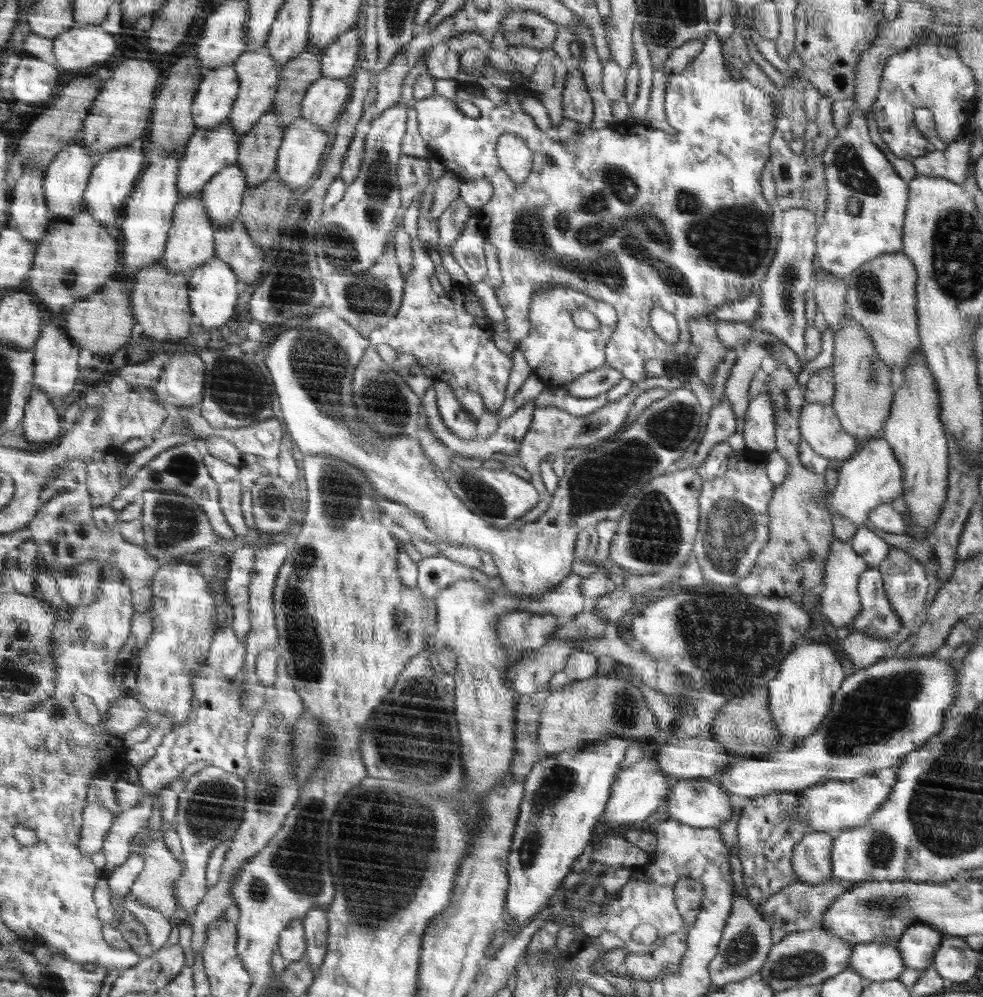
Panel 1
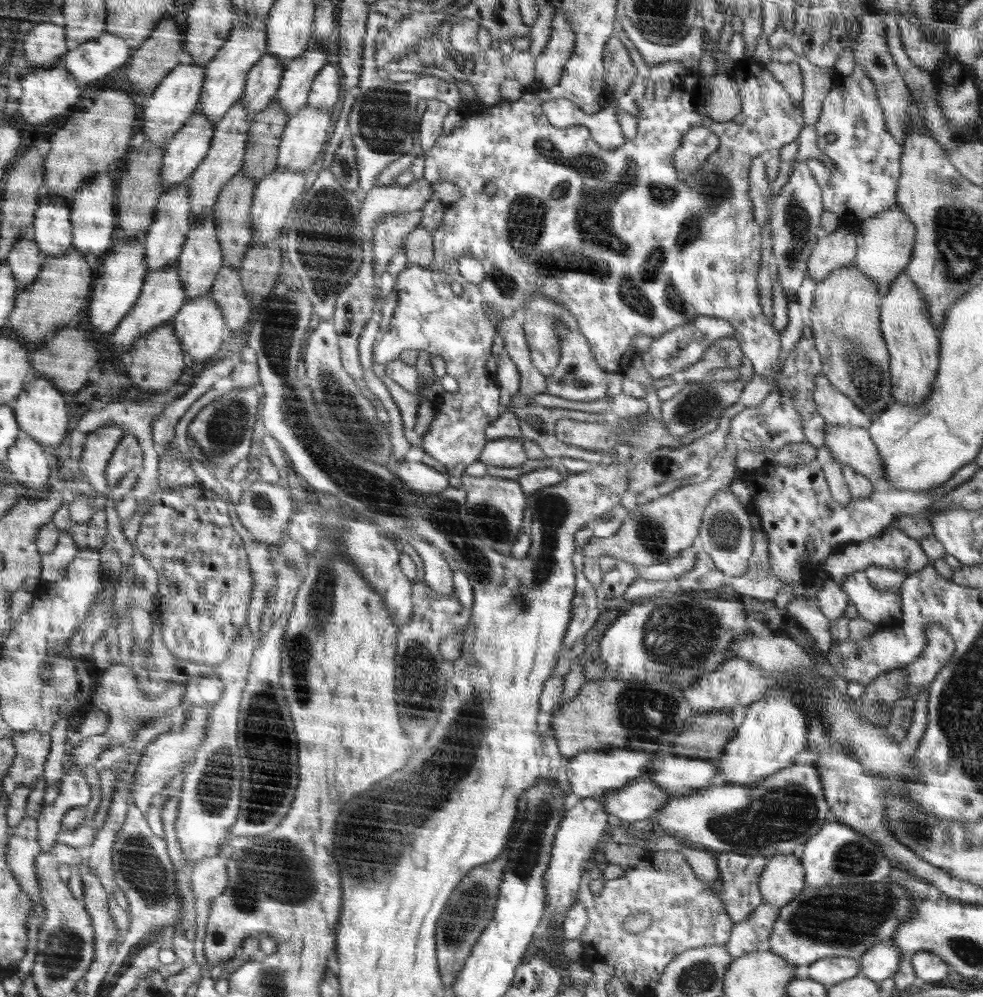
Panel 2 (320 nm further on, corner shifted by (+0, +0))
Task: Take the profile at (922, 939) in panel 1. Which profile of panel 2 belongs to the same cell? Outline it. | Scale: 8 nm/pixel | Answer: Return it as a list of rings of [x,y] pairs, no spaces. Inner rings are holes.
[[[890,940],[876,943],[870,951],[859,959],[859,974],[870,980],[892,979],[898,966],[900,966],[902,955],[898,945],[893,944]]]

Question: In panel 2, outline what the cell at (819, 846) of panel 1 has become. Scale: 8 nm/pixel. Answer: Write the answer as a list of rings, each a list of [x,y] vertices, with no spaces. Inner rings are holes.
[[[777,855],[761,872],[758,891],[766,904],[781,908],[796,900],[806,886],[803,860],[796,855]]]

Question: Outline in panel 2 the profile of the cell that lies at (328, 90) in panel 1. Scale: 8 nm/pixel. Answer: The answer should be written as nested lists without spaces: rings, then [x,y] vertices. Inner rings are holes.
[[[309,104],[291,115],[279,147],[279,168],[307,170],[318,158],[330,128],[330,114]]]

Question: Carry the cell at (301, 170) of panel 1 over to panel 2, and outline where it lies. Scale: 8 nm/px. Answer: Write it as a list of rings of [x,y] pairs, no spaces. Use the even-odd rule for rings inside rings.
[[[277,167],[260,180],[252,214],[257,242],[272,242],[278,238],[294,200],[304,190],[304,171]]]

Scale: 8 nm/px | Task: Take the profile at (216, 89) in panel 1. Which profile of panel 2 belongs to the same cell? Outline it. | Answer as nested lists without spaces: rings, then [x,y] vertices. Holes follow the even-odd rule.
[[[196,112],[184,123],[184,126],[166,144],[163,156],[162,168],[162,194],[175,184],[184,183],[196,167],[206,159],[207,152],[211,148],[212,140],[215,136],[216,122],[211,122],[203,112]]]

